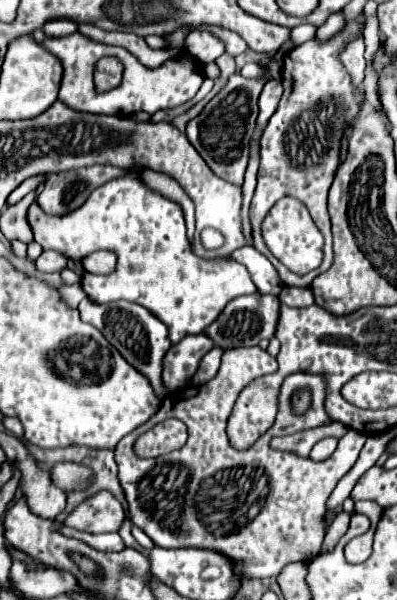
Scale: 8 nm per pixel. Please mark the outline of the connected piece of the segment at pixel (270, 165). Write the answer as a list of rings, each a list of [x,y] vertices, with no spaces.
[[[360,17],[356,23],[350,25],[350,35],[338,33],[326,43],[310,41],[310,43],[296,47],[296,51],[286,53],[286,69],[282,73],[284,95],[260,139],[258,185],[254,191],[254,201],[250,203],[252,245],[268,259],[272,257],[272,253],[266,251],[266,245],[262,241],[260,223],[266,217],[268,209],[286,195],[300,199],[308,207],[312,219],[324,235],[324,261],[318,269],[314,269],[306,275],[296,275],[296,273],[284,269],[282,263],[276,263],[276,259],[270,259],[270,263],[280,273],[280,279],[284,285],[310,287],[312,279],[316,275],[324,273],[333,263],[333,235],[330,217],[326,211],[326,197],[328,197],[330,185],[334,181],[334,173],[340,165],[338,149],[340,149],[340,139],[343,137],[343,127],[346,129],[347,125],[352,126],[352,117],[358,107],[356,95],[350,89],[350,75],[342,67],[338,53],[348,37],[352,39],[358,35],[362,25],[364,25],[364,17]]]

